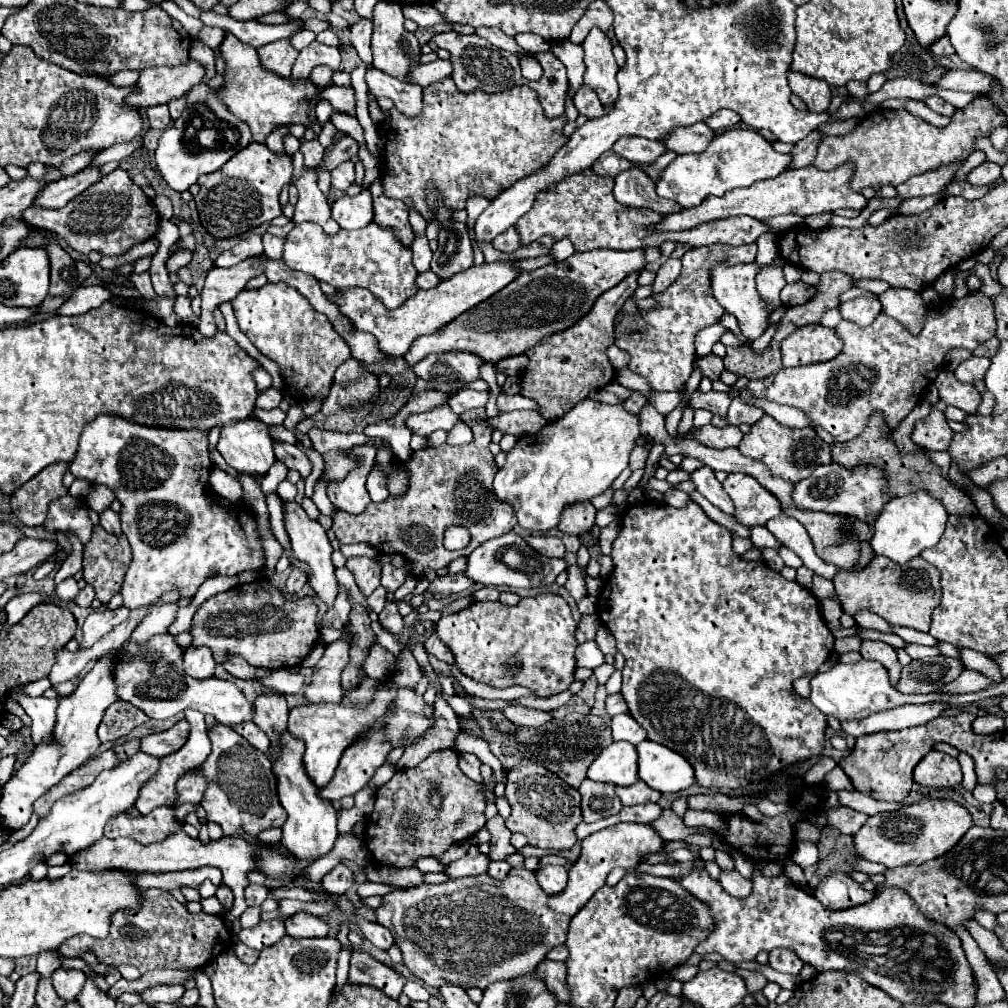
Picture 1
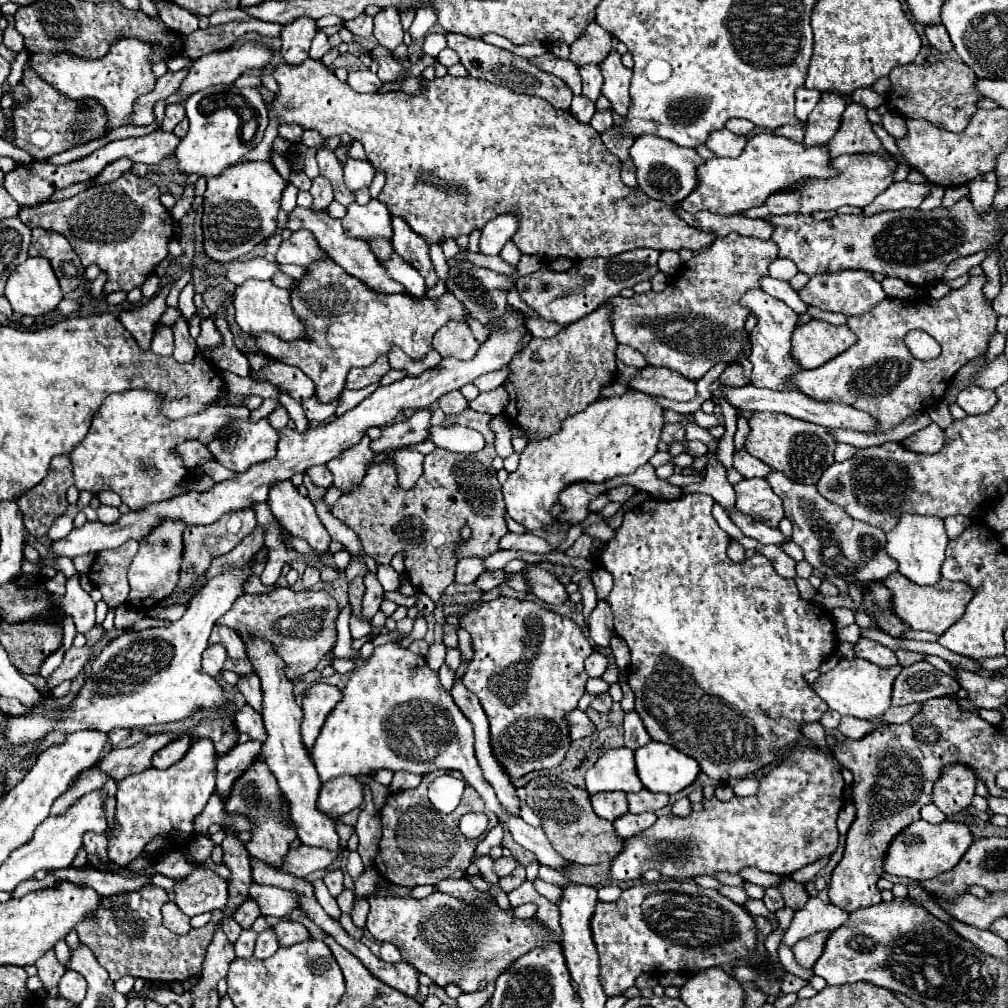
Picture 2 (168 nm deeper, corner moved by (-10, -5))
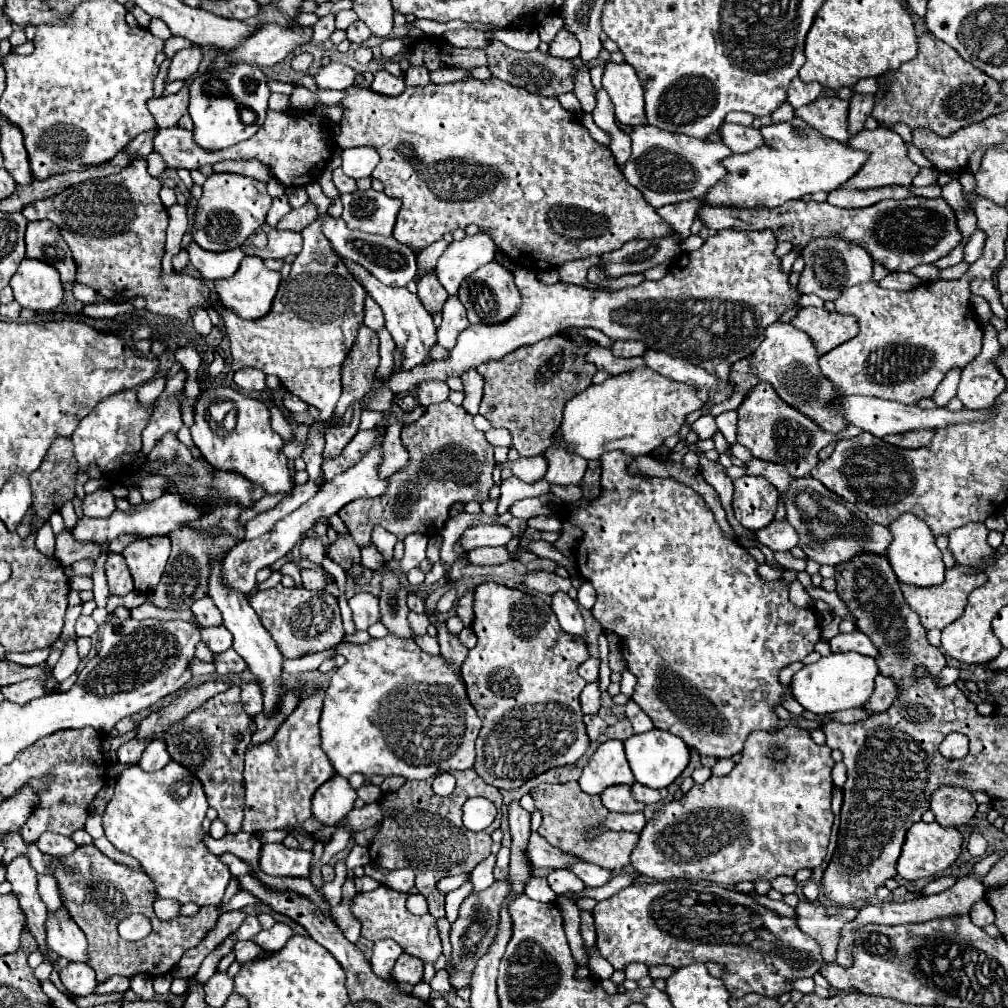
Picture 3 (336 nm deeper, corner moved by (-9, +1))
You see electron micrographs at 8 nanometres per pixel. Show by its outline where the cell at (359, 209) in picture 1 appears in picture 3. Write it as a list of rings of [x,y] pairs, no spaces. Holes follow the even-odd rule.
[[[357,190],[353,194],[341,194],[343,214],[341,218],[349,228],[391,236],[397,212],[401,210],[401,200],[387,196],[385,192]]]

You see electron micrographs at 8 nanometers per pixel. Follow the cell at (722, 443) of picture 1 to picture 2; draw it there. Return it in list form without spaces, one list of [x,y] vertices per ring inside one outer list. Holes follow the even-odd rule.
[[[746,448],[736,450],[734,452],[734,468],[744,476],[744,478],[764,478],[764,474],[770,474],[770,466],[766,466],[764,462],[760,462],[758,458],[754,458],[752,454],[746,452]]]

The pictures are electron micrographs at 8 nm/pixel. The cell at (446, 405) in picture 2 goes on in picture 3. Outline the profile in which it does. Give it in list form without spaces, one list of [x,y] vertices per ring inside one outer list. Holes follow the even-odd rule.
[[[423,380],[417,386],[417,402],[425,408],[431,404],[445,402],[447,398],[449,398],[449,386],[441,380]]]

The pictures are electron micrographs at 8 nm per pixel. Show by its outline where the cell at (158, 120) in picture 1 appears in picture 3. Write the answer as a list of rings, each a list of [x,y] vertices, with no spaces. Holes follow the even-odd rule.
[[[183,86],[173,96],[151,98],[147,102],[147,108],[153,114],[157,128],[171,128],[171,126],[175,126],[179,122],[179,118],[183,114],[187,114],[187,106],[189,106],[189,86]]]

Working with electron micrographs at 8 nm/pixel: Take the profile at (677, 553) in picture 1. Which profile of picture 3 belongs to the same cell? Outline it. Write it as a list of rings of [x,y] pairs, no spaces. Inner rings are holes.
[[[607,452],[607,456],[601,456],[601,496],[595,498],[587,508],[559,508],[559,518],[571,522],[573,526],[581,528],[581,540],[577,546],[577,566],[579,572],[587,582],[593,584],[597,592],[597,602],[591,610],[591,614],[597,618],[597,622],[605,630],[613,630],[621,638],[621,652],[627,662],[627,668],[637,676],[637,686],[631,696],[633,702],[637,702],[643,712],[653,720],[653,726],[659,730],[665,730],[673,736],[679,736],[689,748],[697,750],[703,756],[713,758],[731,758],[735,752],[743,750],[743,744],[747,740],[747,734],[753,730],[777,730],[779,718],[773,714],[773,706],[779,704],[779,698],[783,692],[791,692],[789,686],[783,686],[777,678],[779,670],[787,664],[803,660],[807,654],[813,652],[815,642],[821,638],[817,616],[811,608],[797,608],[789,602],[789,586],[781,580],[777,582],[765,582],[757,576],[757,562],[751,554],[747,554],[745,548],[741,548],[737,542],[729,540],[723,530],[719,528],[711,508],[705,504],[705,500],[689,486],[677,482],[675,478],[635,478],[627,474],[627,466],[633,462],[633,456],[627,456],[625,452]]]

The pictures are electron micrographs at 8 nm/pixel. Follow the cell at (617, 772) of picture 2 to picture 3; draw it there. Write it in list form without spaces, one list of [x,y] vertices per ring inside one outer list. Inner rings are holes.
[[[607,740],[603,742],[579,778],[579,786],[587,794],[601,794],[605,788],[615,784],[633,784],[633,772],[625,760],[623,742]]]

